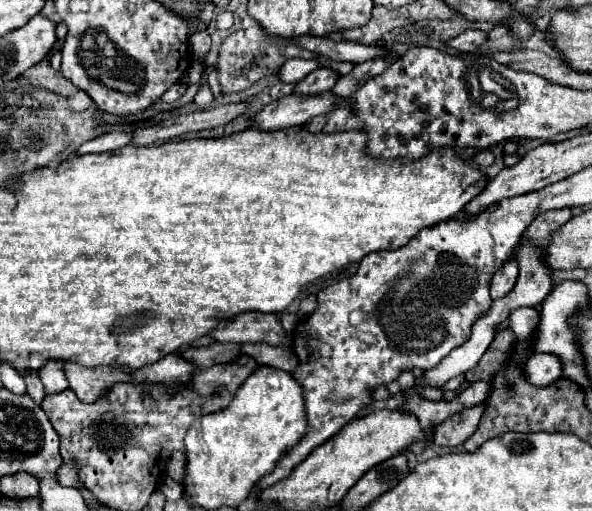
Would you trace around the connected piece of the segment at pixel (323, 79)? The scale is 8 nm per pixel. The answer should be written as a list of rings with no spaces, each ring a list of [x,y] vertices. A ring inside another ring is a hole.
[[[321,67],[321,69],[311,71],[299,83],[295,83],[293,93],[295,95],[321,95],[321,93],[331,91],[333,85],[335,85],[335,81],[337,81],[337,73],[333,69]]]

